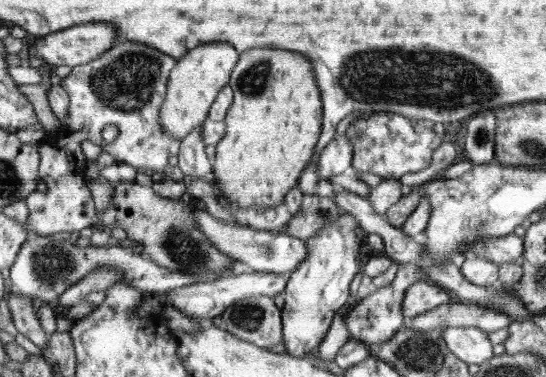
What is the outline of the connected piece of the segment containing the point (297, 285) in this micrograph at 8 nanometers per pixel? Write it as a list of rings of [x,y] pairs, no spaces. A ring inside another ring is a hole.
[[[342,213],[332,215],[330,225],[320,229],[314,237],[306,239],[308,259],[287,277],[283,306],[284,345],[286,353],[293,357],[304,358],[320,345],[336,312],[348,299],[348,283],[360,271],[358,241],[354,235],[354,215]]]

